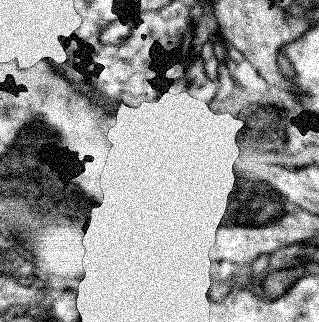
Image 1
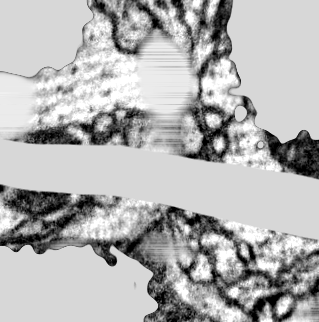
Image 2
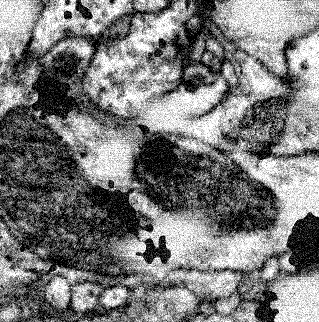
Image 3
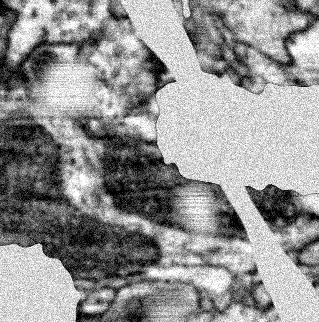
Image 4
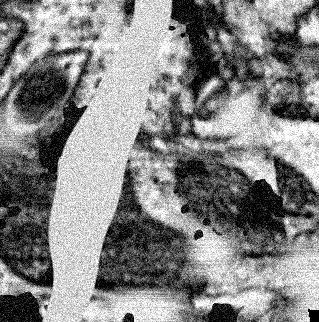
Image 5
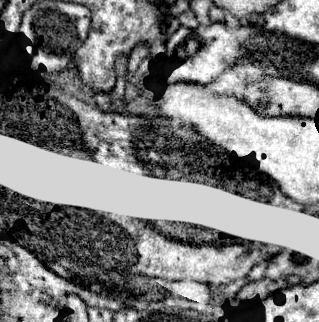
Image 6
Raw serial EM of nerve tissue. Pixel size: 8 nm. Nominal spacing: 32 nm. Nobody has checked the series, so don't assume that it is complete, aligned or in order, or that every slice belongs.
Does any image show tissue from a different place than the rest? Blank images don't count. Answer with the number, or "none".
2

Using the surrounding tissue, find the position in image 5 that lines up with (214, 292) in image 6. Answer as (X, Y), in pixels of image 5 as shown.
(274, 297)

